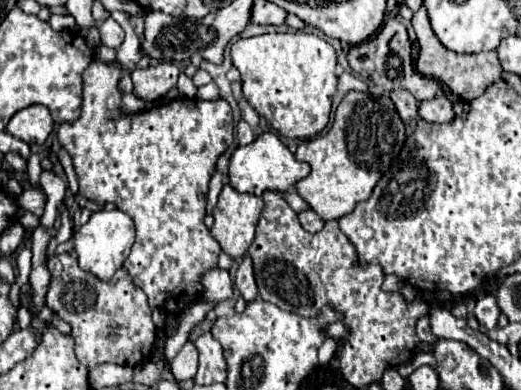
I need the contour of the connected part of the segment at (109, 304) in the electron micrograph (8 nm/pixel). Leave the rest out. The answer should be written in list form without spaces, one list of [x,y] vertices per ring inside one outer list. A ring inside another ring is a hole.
[[[64,253],[54,255],[48,261],[48,271],[52,279],[46,293],[46,305],[72,325],[76,357],[88,369],[94,369],[100,363],[134,367],[150,359],[152,343],[156,337],[152,311],[148,307],[144,291],[132,283],[130,275],[124,269],[118,269],[116,275],[108,283],[104,283],[96,275],[82,271],[74,253]]]

